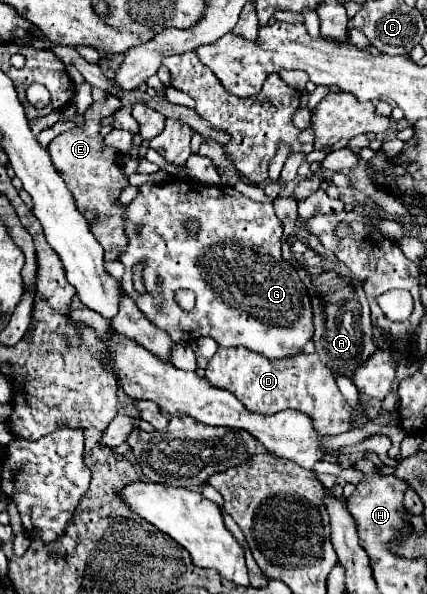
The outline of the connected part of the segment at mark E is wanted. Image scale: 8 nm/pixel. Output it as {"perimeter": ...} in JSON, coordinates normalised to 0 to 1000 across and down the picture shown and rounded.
{"perimeter":[[[251,157],[246,170],[227,170],[199,187],[199,214],[194,217],[180,217],[180,214],[162,217],[162,221],[133,227],[115,244],[115,261],[119,261],[129,285],[157,308],[162,322],[171,325],[180,348],[199,362],[222,402],[246,419],[246,439],[279,436],[279,429],[288,426],[288,416],[297,412],[297,399],[288,392],[293,348],[279,348],[269,342],[269,335],[279,332],[279,322],[288,315],[297,315],[302,308],[297,308],[297,298],[283,291],[283,281],[269,271],[274,254],[246,251],[237,244],[241,231],[232,227],[232,217],[237,217],[232,204],[251,194],[265,194],[279,180],[283,180],[283,170]]]}

